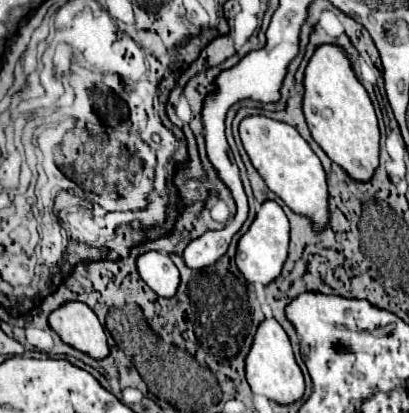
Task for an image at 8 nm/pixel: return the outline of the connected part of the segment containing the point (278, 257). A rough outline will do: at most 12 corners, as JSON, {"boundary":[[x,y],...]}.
{"boundary":[[262,203],[236,251],[240,273],[258,285],[280,277],[290,225]]}

